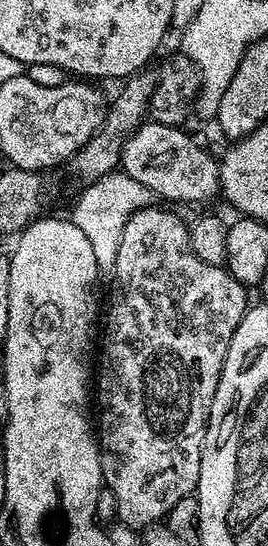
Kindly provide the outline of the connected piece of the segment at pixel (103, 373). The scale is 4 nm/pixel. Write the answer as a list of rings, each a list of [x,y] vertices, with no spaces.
[[[152,205],[149,207],[143,207],[137,213],[133,213],[127,221],[125,221],[125,227],[123,229],[123,236],[121,237],[119,244],[117,245],[117,257],[115,258],[115,265],[113,268],[113,274],[115,274],[115,288],[111,291],[111,304],[106,304],[105,318],[101,323],[101,331],[103,327],[103,348],[98,348],[97,351],[97,399],[99,395],[99,423],[97,419],[97,442],[99,444],[99,460],[103,466],[103,482],[106,490],[111,491],[119,498],[120,508],[131,510],[131,515],[135,519],[147,519],[151,514],[159,515],[159,517],[166,516],[169,509],[173,509],[173,505],[177,505],[177,501],[181,501],[181,497],[192,494],[198,488],[199,474],[201,473],[201,449],[203,448],[203,438],[207,432],[207,417],[211,414],[211,402],[213,397],[217,393],[217,381],[221,377],[221,369],[223,368],[223,362],[225,361],[225,353],[227,352],[227,346],[229,341],[233,337],[233,333],[237,329],[237,325],[241,323],[241,317],[247,312],[249,306],[248,288],[242,287],[238,281],[227,272],[226,266],[223,265],[209,265],[205,261],[201,261],[201,257],[197,257],[197,253],[193,253],[191,248],[191,233],[188,224],[182,223],[177,216],[171,211],[166,211],[163,207],[158,205]]]

